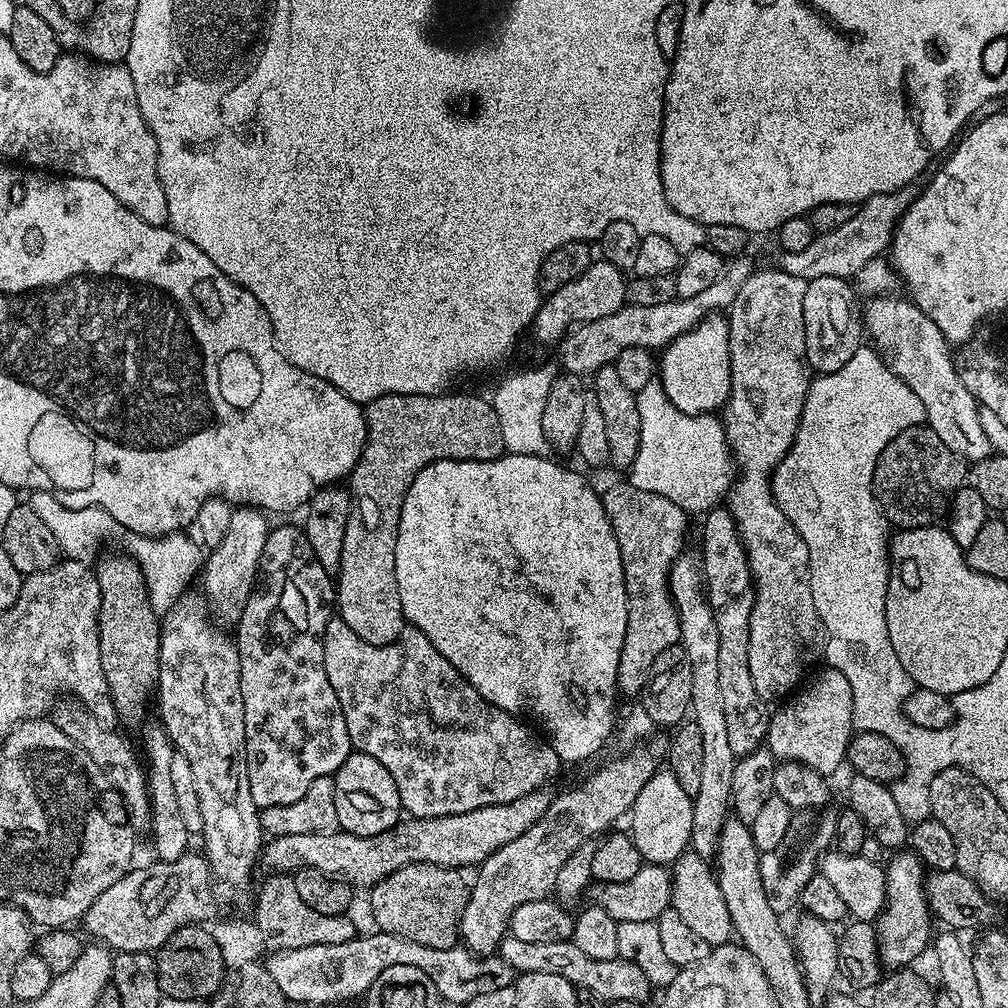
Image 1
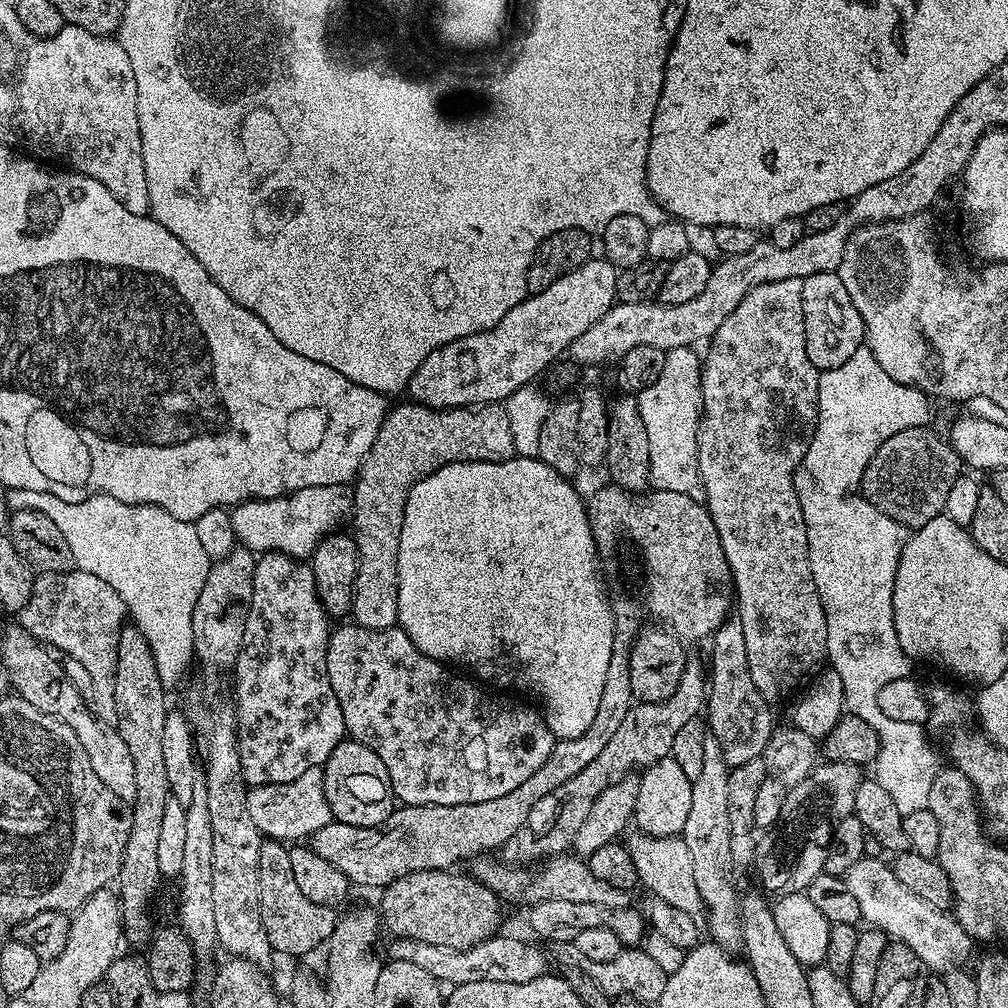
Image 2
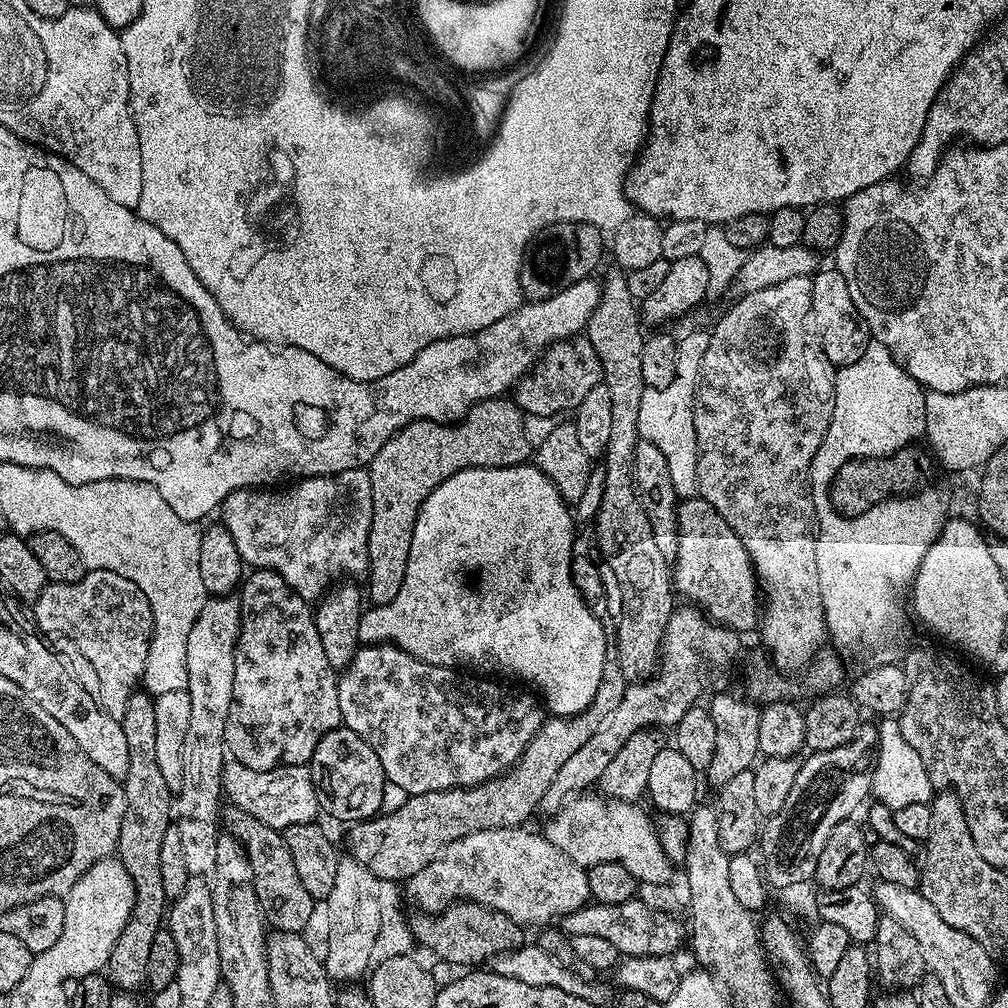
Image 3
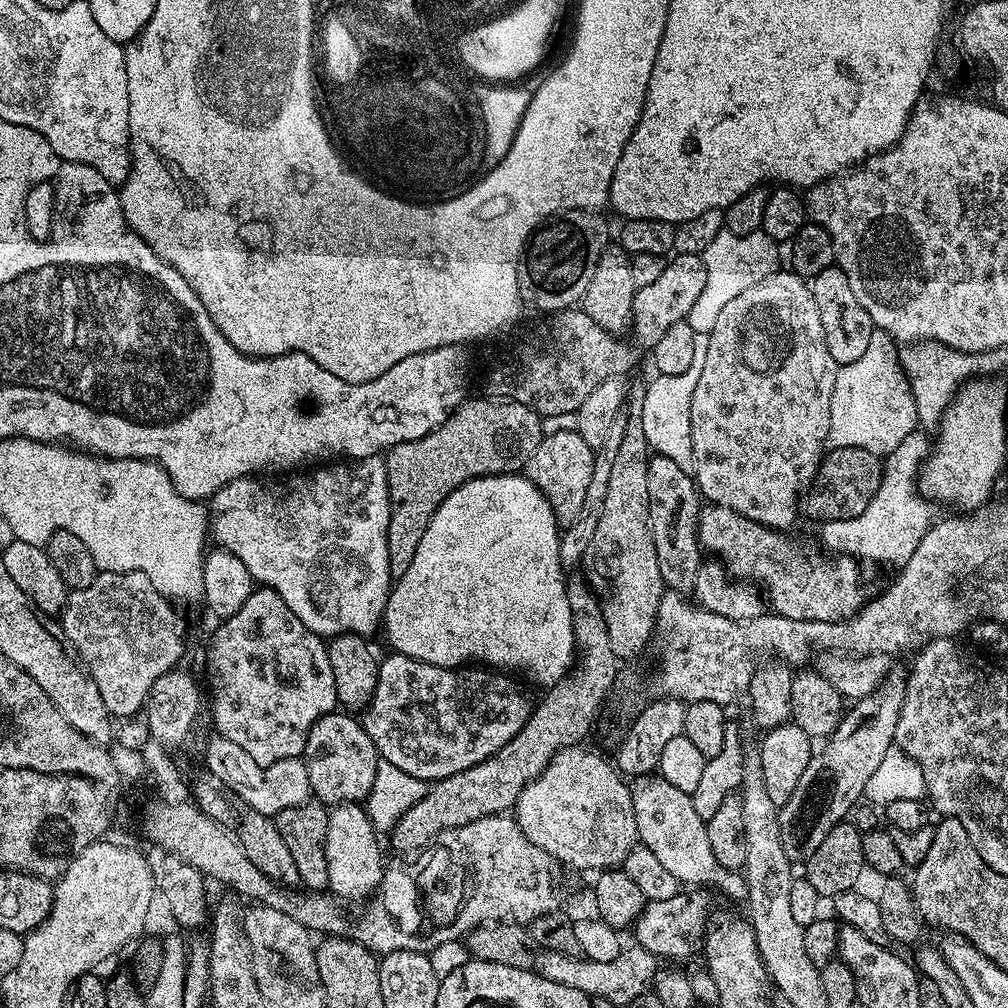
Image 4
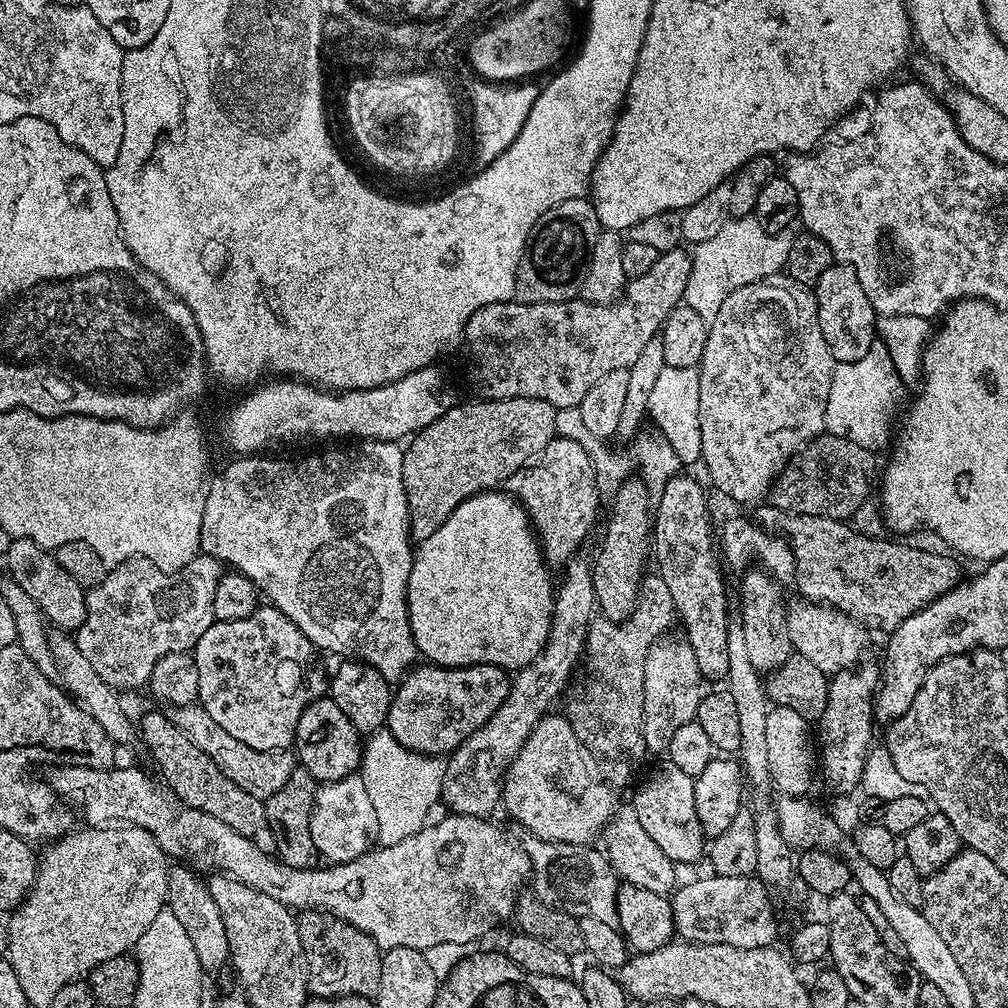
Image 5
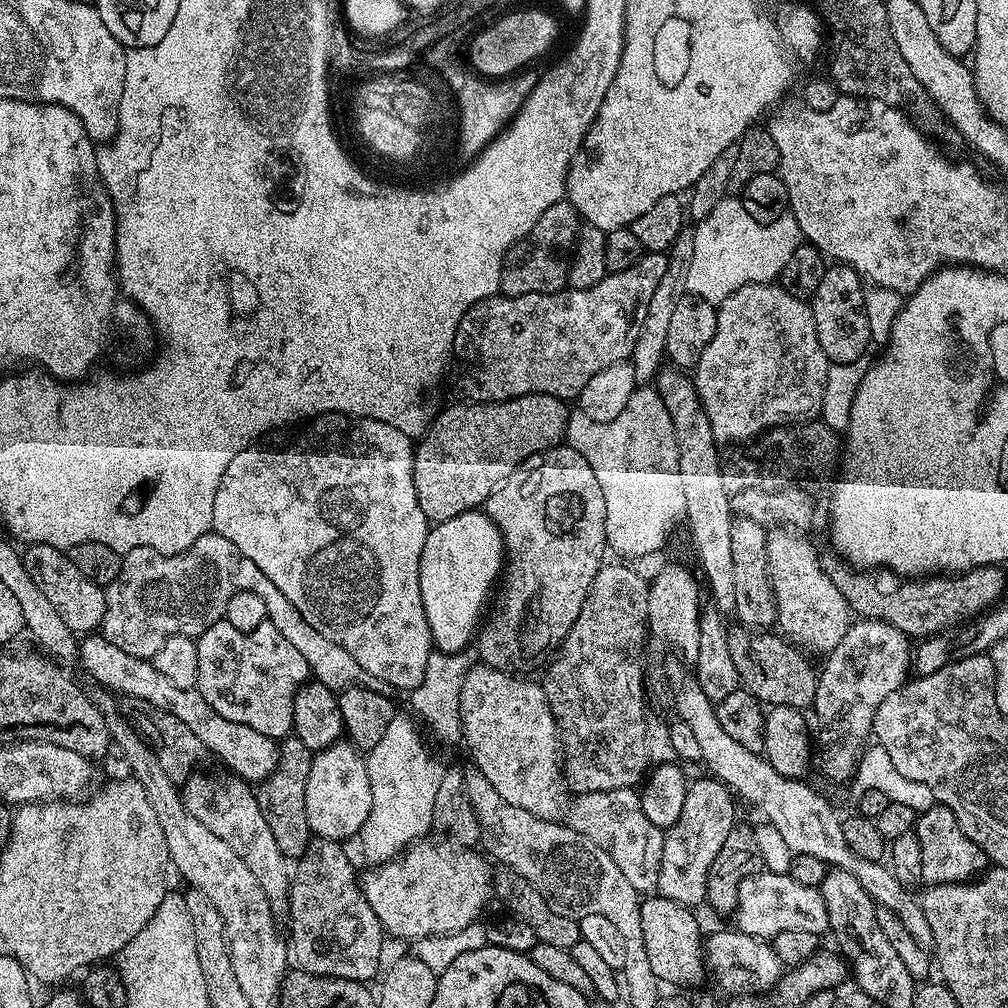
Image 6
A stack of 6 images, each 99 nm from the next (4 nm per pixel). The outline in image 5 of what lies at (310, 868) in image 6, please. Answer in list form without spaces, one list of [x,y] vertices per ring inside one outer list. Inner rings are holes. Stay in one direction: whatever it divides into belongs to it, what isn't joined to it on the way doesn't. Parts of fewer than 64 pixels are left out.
[[[304,910],[296,916],[298,938],[302,938],[302,954],[308,967],[308,991],[312,996],[366,996],[375,997],[378,982],[382,982],[382,950],[362,930],[350,926],[342,918],[329,912]]]

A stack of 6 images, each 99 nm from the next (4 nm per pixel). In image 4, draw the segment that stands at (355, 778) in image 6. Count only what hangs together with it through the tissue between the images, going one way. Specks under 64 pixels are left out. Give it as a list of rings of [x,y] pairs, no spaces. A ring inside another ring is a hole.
[[[359,803],[355,804],[337,804],[328,813],[328,825],[326,826],[326,836],[324,838],[324,849],[326,850],[326,870],[328,871],[328,888],[330,889],[331,895],[335,897],[337,901],[345,902],[344,900],[349,900],[350,903],[356,904],[361,900],[361,902],[367,901],[369,897],[375,893],[376,888],[380,884],[380,880],[384,876],[384,869],[386,867],[386,860],[380,857],[380,837],[378,835],[377,828],[372,824],[371,818],[368,817],[367,812]]]

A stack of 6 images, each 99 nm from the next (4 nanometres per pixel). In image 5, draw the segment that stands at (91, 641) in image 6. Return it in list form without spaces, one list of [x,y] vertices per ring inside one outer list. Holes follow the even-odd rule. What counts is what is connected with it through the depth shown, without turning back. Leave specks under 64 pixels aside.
[[[199,703],[172,708],[170,715],[178,730],[182,730],[182,734],[186,734],[186,738],[190,738],[190,742],[202,750],[202,754],[209,756],[222,770],[222,774],[230,778],[230,782],[238,782],[238,786],[242,786],[246,794],[254,794],[254,798],[266,801],[278,794],[278,790],[286,786],[293,770],[298,767],[297,757],[291,751],[259,752],[246,746],[246,742],[238,742],[238,738],[233,738],[227,730],[222,730],[222,726],[218,726],[218,722],[214,722],[214,718],[210,718],[210,714],[206,714]]]

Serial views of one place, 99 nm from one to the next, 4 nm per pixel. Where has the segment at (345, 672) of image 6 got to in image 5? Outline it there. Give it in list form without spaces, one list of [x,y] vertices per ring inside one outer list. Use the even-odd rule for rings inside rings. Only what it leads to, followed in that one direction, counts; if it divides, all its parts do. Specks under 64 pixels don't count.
[[[201,554],[190,561],[181,572],[158,570],[158,566],[154,566],[154,562],[150,562],[150,558],[145,556],[132,556],[128,560],[119,561],[115,567],[109,571],[103,582],[87,589],[86,618],[82,626],[75,629],[74,639],[78,650],[86,654],[90,666],[98,670],[98,674],[111,688],[143,689],[158,661],[166,658],[166,654],[191,653],[198,638],[202,638],[202,634],[210,630],[210,626],[216,620],[214,592],[218,590],[222,565],[213,556]]]

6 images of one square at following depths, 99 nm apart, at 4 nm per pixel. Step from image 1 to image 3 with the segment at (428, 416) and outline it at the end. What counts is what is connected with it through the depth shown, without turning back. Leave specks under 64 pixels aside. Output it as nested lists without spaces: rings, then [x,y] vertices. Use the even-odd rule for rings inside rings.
[[[515,399],[481,400],[464,417],[451,424],[439,424],[429,420],[410,422],[402,430],[394,433],[382,446],[382,450],[378,450],[371,464],[367,465],[374,498],[374,514],[368,543],[366,596],[367,599],[368,596],[372,599],[373,605],[394,602],[398,590],[402,590],[402,578],[406,578],[406,562],[410,558],[410,538],[414,534],[414,522],[426,498],[434,489],[442,486],[446,478],[467,468],[505,468],[525,463],[529,459],[534,445],[526,438],[524,417],[525,413],[521,412],[520,407],[516,405]]]

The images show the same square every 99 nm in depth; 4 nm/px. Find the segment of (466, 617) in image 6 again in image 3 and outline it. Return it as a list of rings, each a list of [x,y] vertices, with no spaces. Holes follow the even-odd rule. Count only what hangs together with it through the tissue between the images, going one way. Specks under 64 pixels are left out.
[[[525,462],[505,468],[467,468],[446,478],[446,482],[442,482],[442,486],[438,486],[426,498],[414,522],[414,534],[410,538],[410,558],[406,562],[406,578],[402,578],[402,590],[398,590],[394,602],[369,607],[369,612],[367,609],[361,615],[358,622],[361,645],[393,644],[427,664],[471,670],[476,674],[495,674],[535,690],[552,716],[577,716],[590,706],[590,702],[594,702],[594,694],[598,694],[598,682],[602,682],[602,670],[606,666],[606,654],[610,650],[610,636],[609,633],[608,636],[604,633],[607,632],[606,625],[592,613],[590,606],[586,606],[582,594],[578,594],[578,586],[574,586],[574,578],[570,574],[574,539],[572,524],[574,525],[574,512],[569,501],[560,497],[554,482],[550,482],[550,478],[546,478],[546,474],[542,474],[535,463]]]

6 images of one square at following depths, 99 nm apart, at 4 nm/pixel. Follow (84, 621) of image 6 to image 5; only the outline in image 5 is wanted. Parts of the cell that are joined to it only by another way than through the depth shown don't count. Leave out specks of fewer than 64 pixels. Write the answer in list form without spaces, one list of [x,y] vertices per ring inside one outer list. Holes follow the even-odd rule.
[[[18,538],[13,540],[2,560],[3,563],[8,563],[7,575],[14,582],[18,582],[18,586],[22,586],[22,590],[26,590],[30,598],[34,598],[45,621],[52,623],[53,620],[56,623],[55,627],[60,630],[75,630],[82,626],[88,601],[86,589],[83,584],[74,582],[67,570],[62,570],[62,566],[58,566],[51,551],[38,546],[30,538]]]

